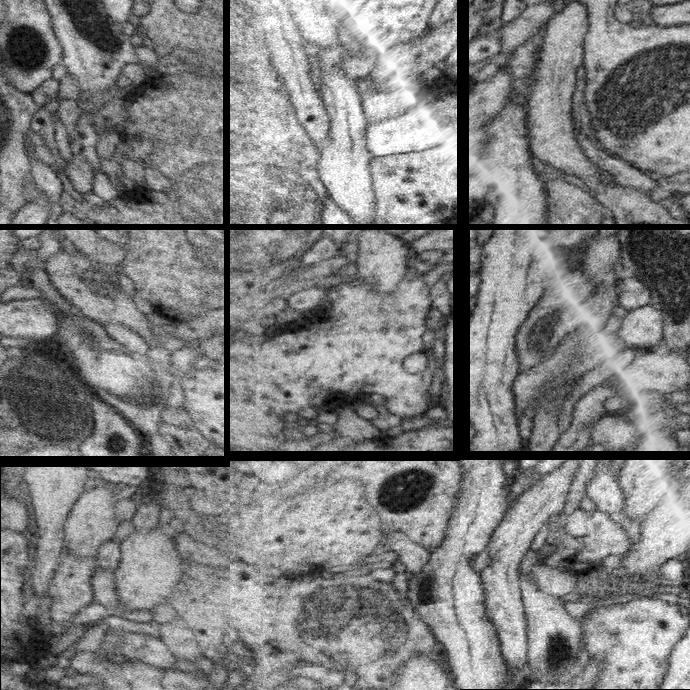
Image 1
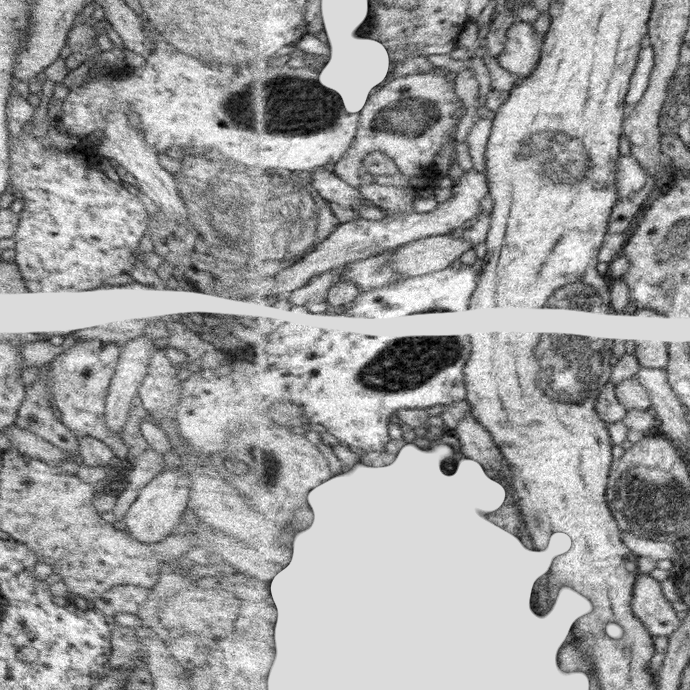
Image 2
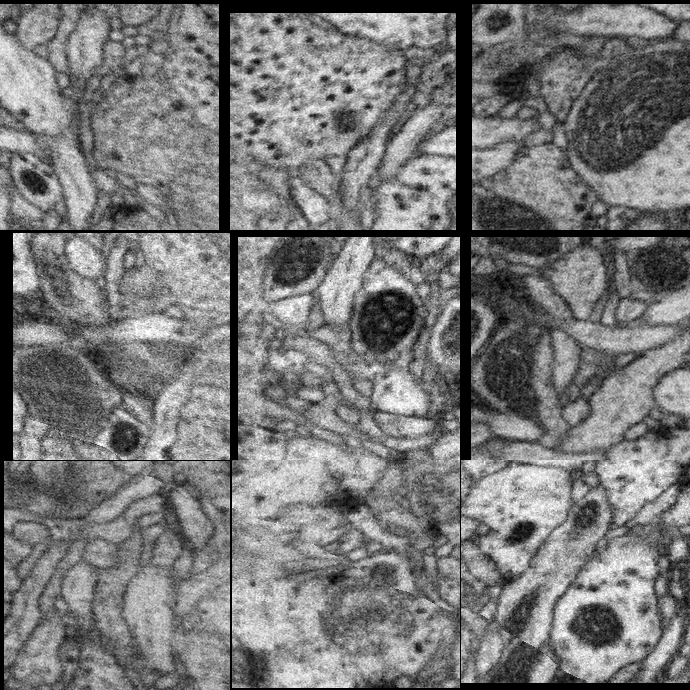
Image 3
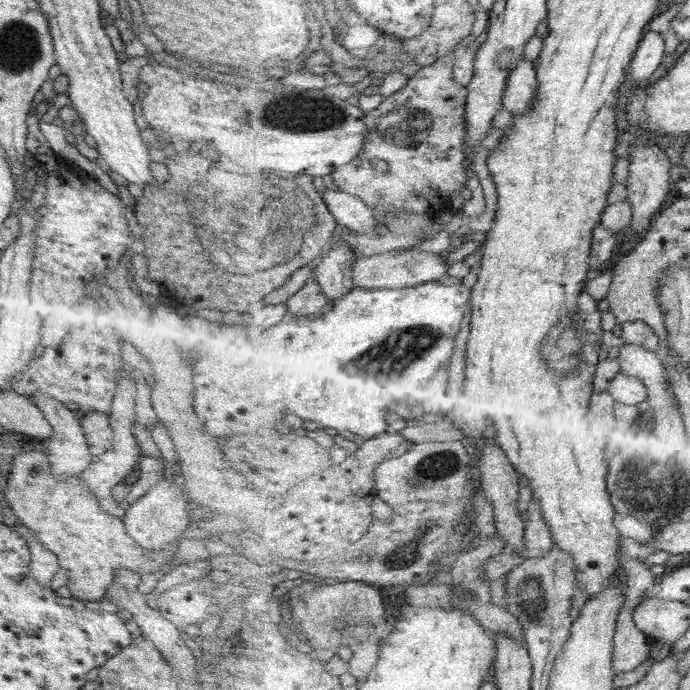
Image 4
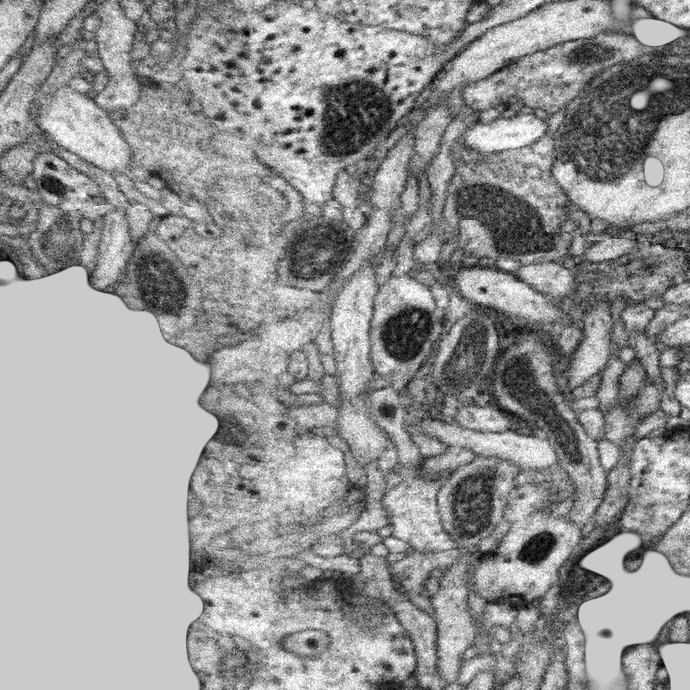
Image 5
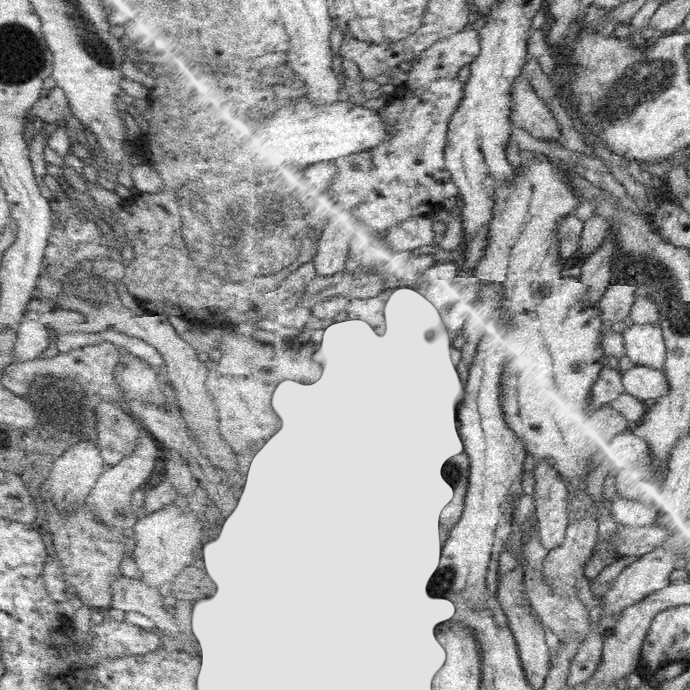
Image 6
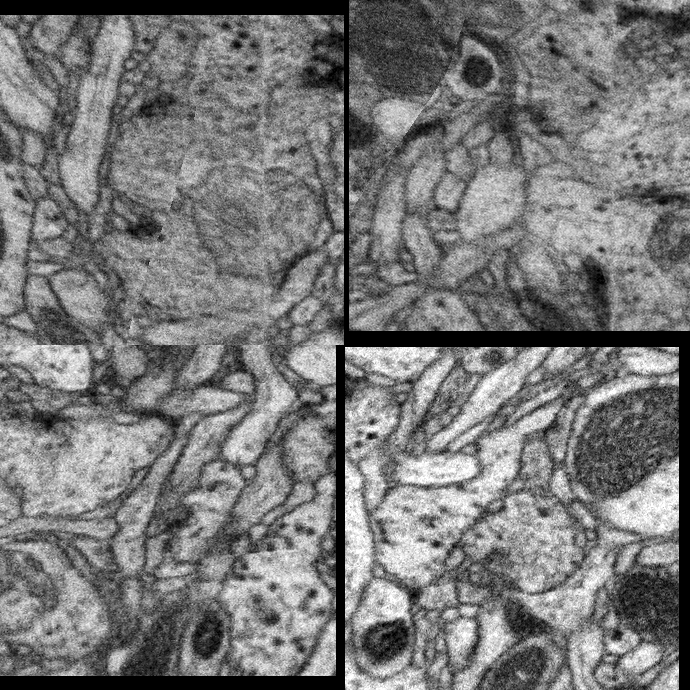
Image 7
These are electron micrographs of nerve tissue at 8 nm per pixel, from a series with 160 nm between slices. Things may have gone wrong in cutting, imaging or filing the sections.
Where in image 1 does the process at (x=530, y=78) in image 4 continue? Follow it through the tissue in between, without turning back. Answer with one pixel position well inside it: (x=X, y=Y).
(x=623, y=174)

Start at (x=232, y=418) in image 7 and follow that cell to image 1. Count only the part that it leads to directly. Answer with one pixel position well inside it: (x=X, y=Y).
(x=502, y=581)

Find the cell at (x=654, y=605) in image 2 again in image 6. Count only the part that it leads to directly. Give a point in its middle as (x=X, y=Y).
(x=677, y=635)

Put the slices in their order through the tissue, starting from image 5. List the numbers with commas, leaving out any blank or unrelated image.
5, 3, 7, 1, 6, 4, 2

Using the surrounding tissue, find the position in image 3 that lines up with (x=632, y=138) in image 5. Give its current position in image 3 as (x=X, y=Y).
(x=640, y=137)

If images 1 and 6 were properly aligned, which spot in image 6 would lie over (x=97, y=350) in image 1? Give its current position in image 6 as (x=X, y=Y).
(x=119, y=354)

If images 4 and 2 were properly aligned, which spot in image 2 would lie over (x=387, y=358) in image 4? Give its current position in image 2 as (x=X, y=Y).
(x=392, y=368)

